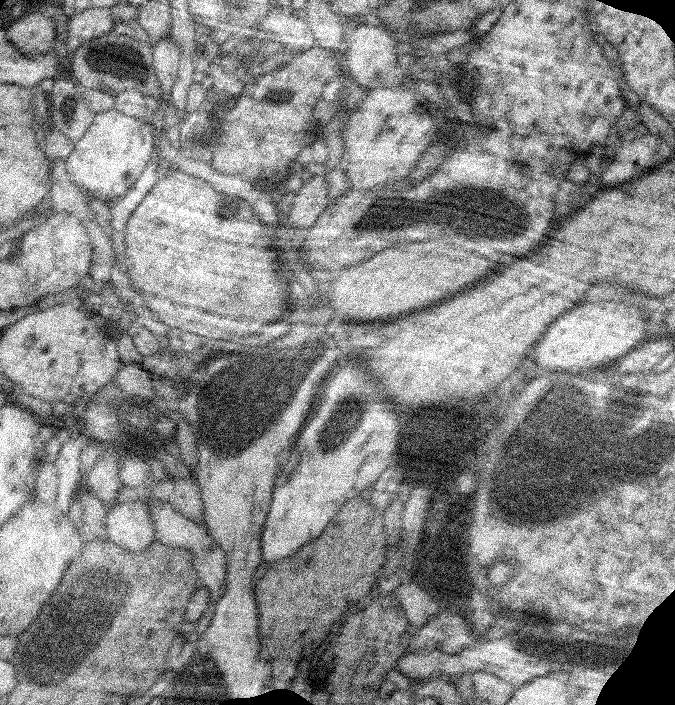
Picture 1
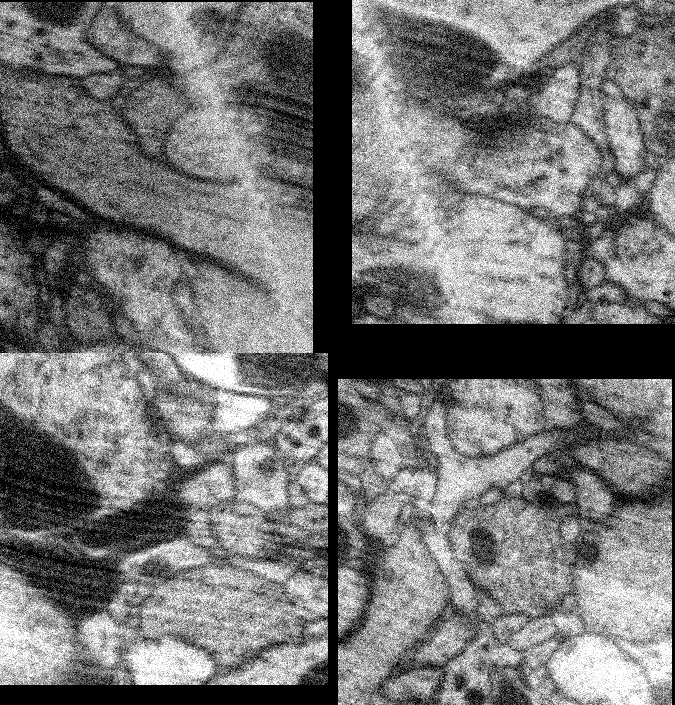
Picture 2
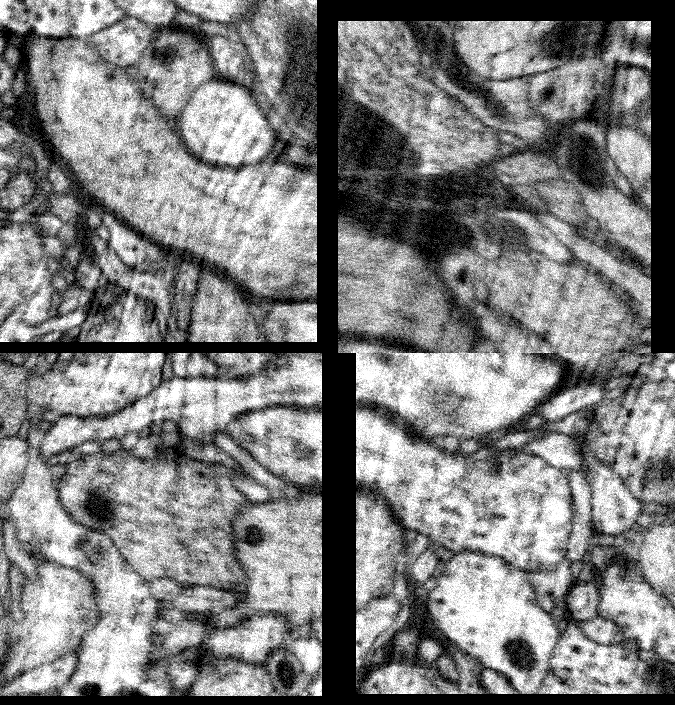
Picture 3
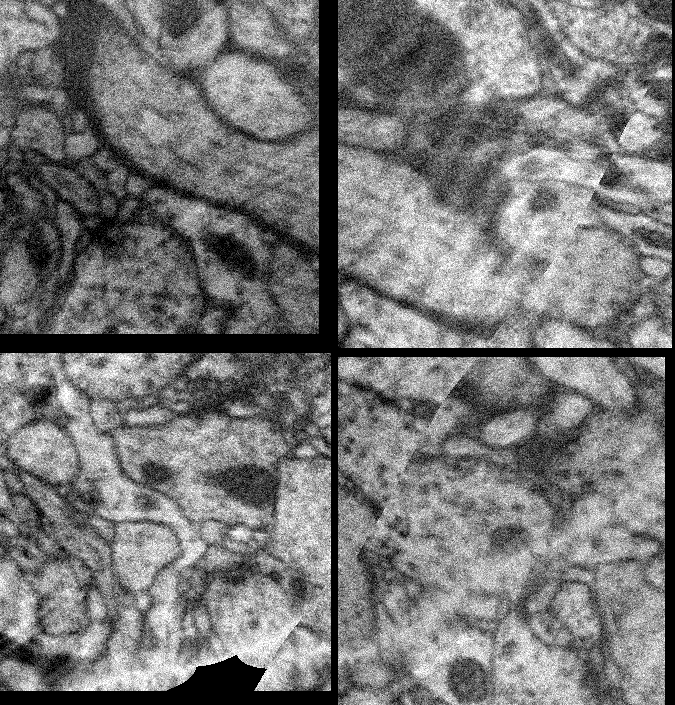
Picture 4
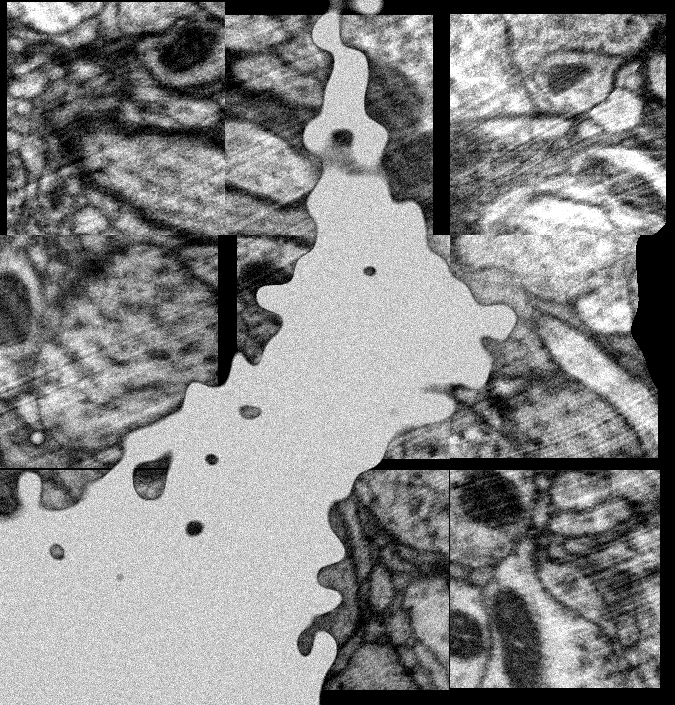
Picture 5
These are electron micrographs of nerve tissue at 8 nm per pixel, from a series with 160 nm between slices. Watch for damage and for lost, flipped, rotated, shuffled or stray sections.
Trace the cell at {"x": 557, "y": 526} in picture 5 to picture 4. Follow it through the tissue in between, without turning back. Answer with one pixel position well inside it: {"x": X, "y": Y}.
{"x": 607, "y": 545}

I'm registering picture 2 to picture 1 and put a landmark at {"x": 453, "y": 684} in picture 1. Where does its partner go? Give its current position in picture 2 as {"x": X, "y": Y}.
{"x": 259, "y": 447}

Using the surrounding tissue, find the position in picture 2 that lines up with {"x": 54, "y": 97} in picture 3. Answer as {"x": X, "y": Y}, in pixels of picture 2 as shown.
{"x": 32, "y": 123}

